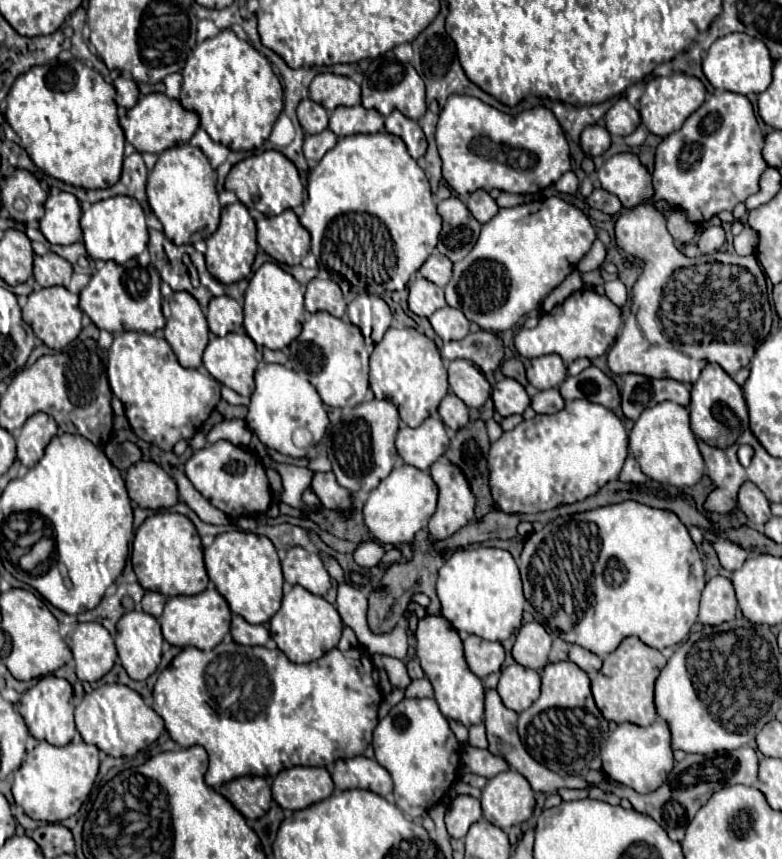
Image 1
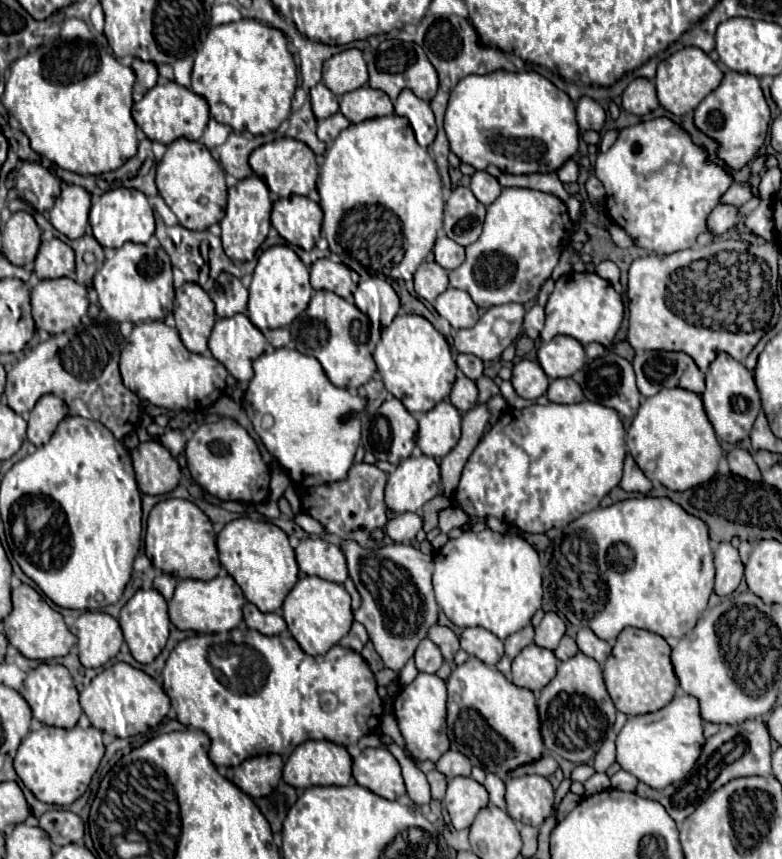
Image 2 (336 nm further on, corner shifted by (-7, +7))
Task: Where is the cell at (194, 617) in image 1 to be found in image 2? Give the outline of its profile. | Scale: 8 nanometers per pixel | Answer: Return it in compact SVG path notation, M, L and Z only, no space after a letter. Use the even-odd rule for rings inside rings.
M220 574L208 582L180 580L174 598L168 602L170 622L180 630L194 630L200 634L214 634L222 630L234 630L242 622L244 594L232 576Z

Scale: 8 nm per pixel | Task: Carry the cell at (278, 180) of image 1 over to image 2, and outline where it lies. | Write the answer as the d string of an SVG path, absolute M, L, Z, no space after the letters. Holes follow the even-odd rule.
M278 138L270 144L262 144L256 148L250 156L250 166L258 178L266 182L270 192L280 194L280 196L290 196L290 194L302 194L306 196L310 190L316 188L316 178L318 178L318 164L316 164L316 154L300 140L294 138Z

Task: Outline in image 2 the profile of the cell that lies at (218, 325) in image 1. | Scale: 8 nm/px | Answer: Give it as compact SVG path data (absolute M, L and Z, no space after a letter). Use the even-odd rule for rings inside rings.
M222 272L216 278L216 284L214 284L210 296L216 304L216 314L220 318L234 316L234 314L240 314L246 310L248 290L242 286L242 282L236 276L232 276L228 272Z

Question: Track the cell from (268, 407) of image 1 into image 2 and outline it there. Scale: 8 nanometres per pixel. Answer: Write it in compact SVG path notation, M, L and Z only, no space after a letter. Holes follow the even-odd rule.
M288 348L264 352L254 360L254 378L246 388L242 404L262 444L294 484L310 488L348 478L362 436L360 416L368 402L346 388L334 386L314 356ZM266 414L274 418L270 430L260 426Z

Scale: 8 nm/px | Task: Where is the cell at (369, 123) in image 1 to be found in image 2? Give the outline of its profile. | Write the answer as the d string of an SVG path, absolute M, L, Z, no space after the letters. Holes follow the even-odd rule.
M362 86L340 96L340 112L350 122L362 122L368 118L390 116L394 114L394 106L384 92L370 86Z

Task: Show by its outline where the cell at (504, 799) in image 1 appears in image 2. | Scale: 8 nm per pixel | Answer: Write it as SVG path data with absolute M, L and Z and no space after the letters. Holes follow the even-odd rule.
M538 774L512 778L506 782L506 804L514 820L540 826L552 814L554 788Z

